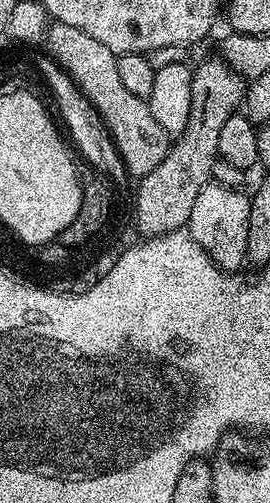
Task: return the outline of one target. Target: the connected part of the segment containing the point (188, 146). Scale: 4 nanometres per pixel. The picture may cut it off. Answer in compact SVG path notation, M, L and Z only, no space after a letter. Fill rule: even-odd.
M222 57L206 59L199 67L193 68L192 110L184 133L171 142L170 152L147 175L141 176L138 200L134 207L138 210L138 227L143 236L167 235L181 231L192 217L192 204L196 193L204 189L212 180L212 165L218 158L218 138L220 129L228 117L232 117L243 106L248 83Z

